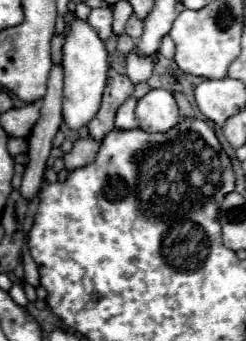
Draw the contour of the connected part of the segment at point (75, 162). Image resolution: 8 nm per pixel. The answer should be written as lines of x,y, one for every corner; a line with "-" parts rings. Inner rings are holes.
93,137
77,139
77,141
73,143
73,149
63,155
63,161
65,161
67,171
79,169
79,167
91,163
91,161
95,159
99,147
101,147
101,139
93,139

